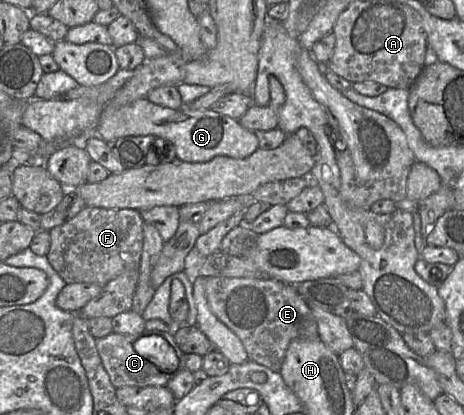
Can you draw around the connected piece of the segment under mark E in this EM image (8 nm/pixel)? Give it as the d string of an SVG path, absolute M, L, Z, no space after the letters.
M205 277L205 294L213 314L231 329L241 340L249 359L275 372L280 372L286 350L294 339L317 339L317 322L307 301L291 284L273 278Z

